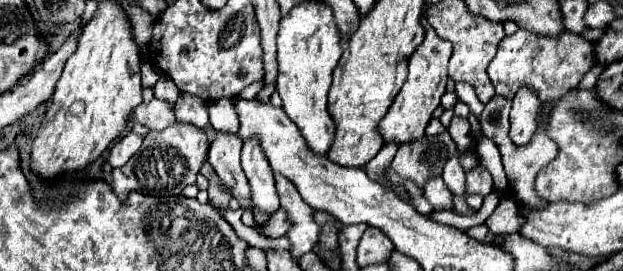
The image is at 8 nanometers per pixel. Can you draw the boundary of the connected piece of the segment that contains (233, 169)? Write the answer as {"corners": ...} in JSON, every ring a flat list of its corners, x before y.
{"corners":[[215,132,215,140,209,146,209,162,215,168,219,180,225,186,231,186,233,196,241,204,241,208,251,208,251,192,243,168,239,164,243,140,237,134]]}

